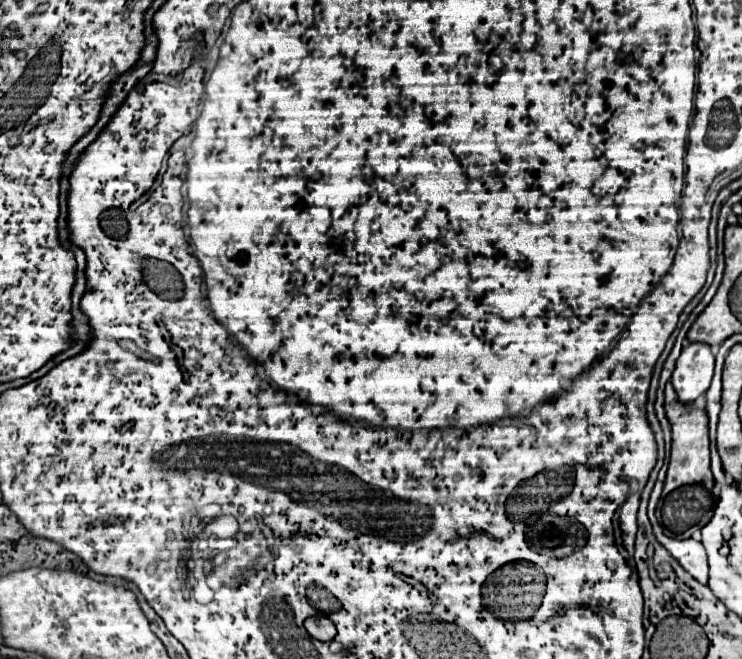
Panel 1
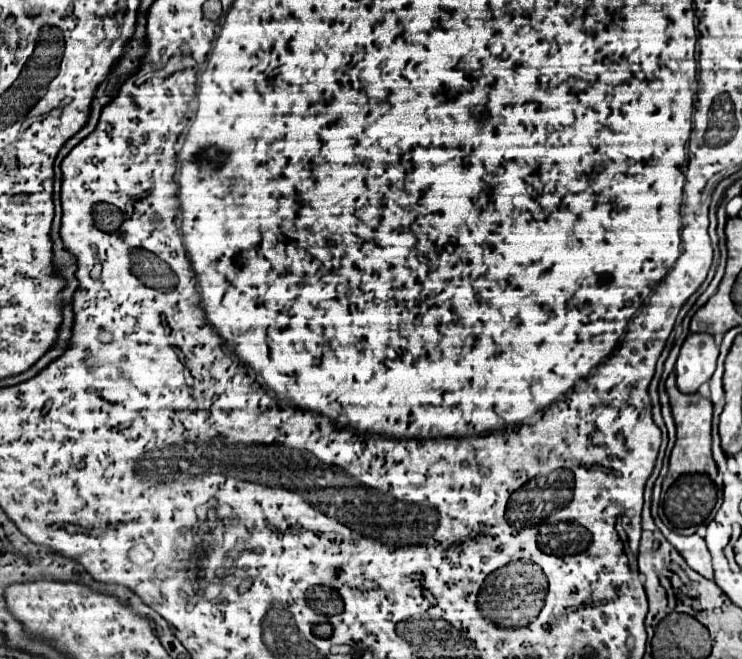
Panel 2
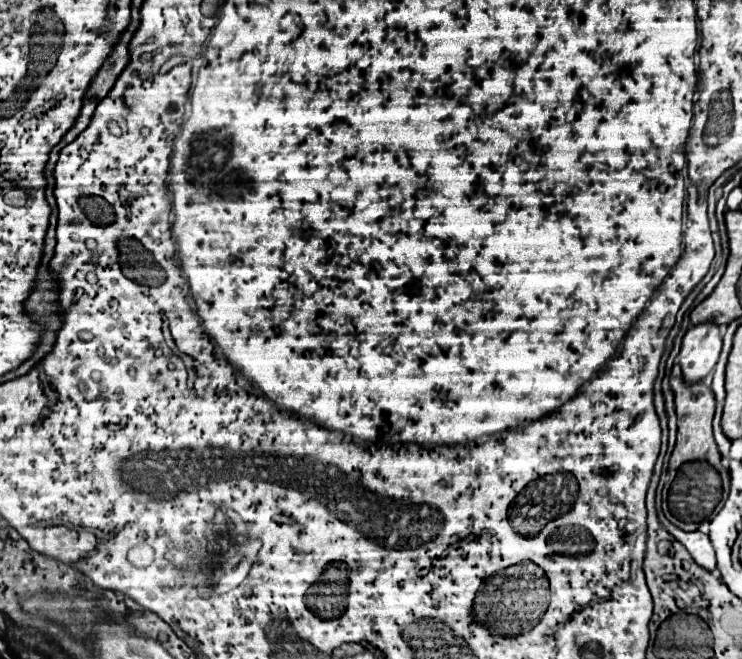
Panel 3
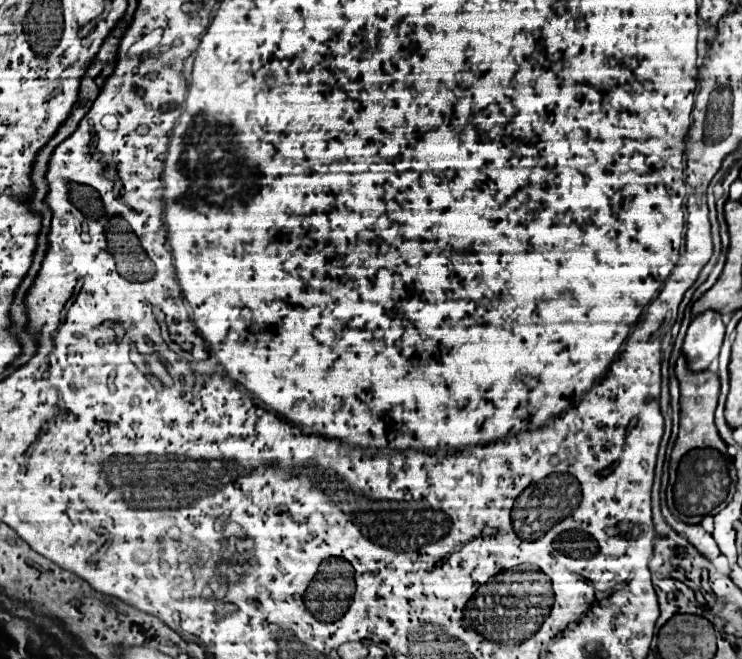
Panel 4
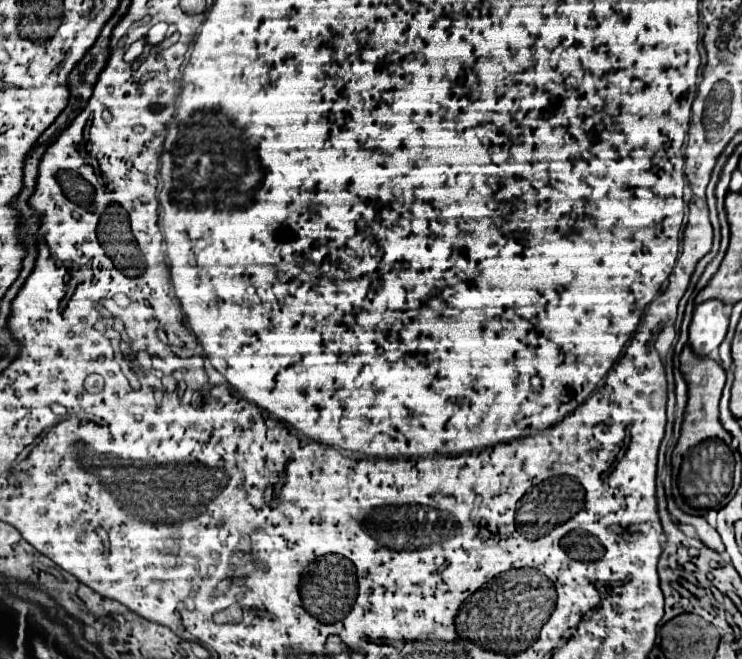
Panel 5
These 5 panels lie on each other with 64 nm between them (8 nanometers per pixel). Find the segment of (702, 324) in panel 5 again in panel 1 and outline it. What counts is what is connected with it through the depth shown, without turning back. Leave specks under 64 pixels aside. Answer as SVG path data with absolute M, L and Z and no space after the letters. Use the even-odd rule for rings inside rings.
M688 344L672 374L672 386L676 396L684 404L694 404L710 386L714 374L714 354L710 346Z

